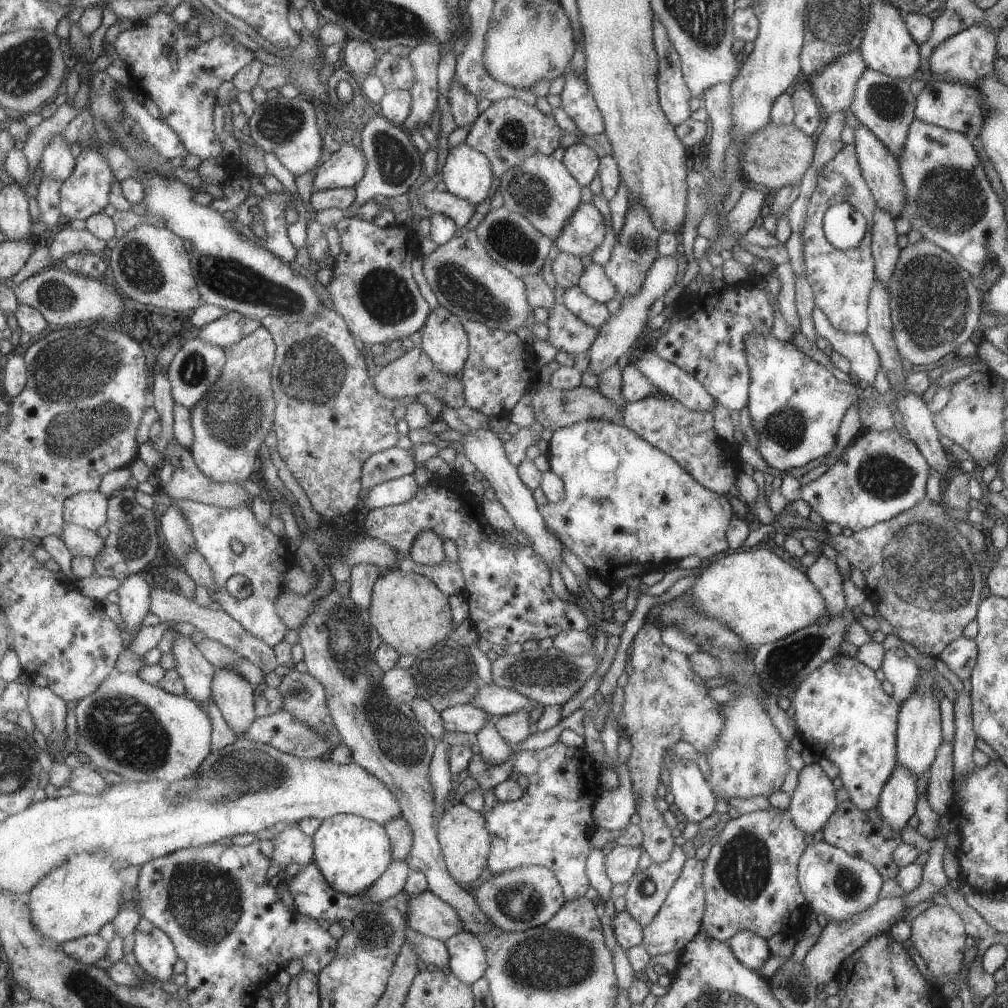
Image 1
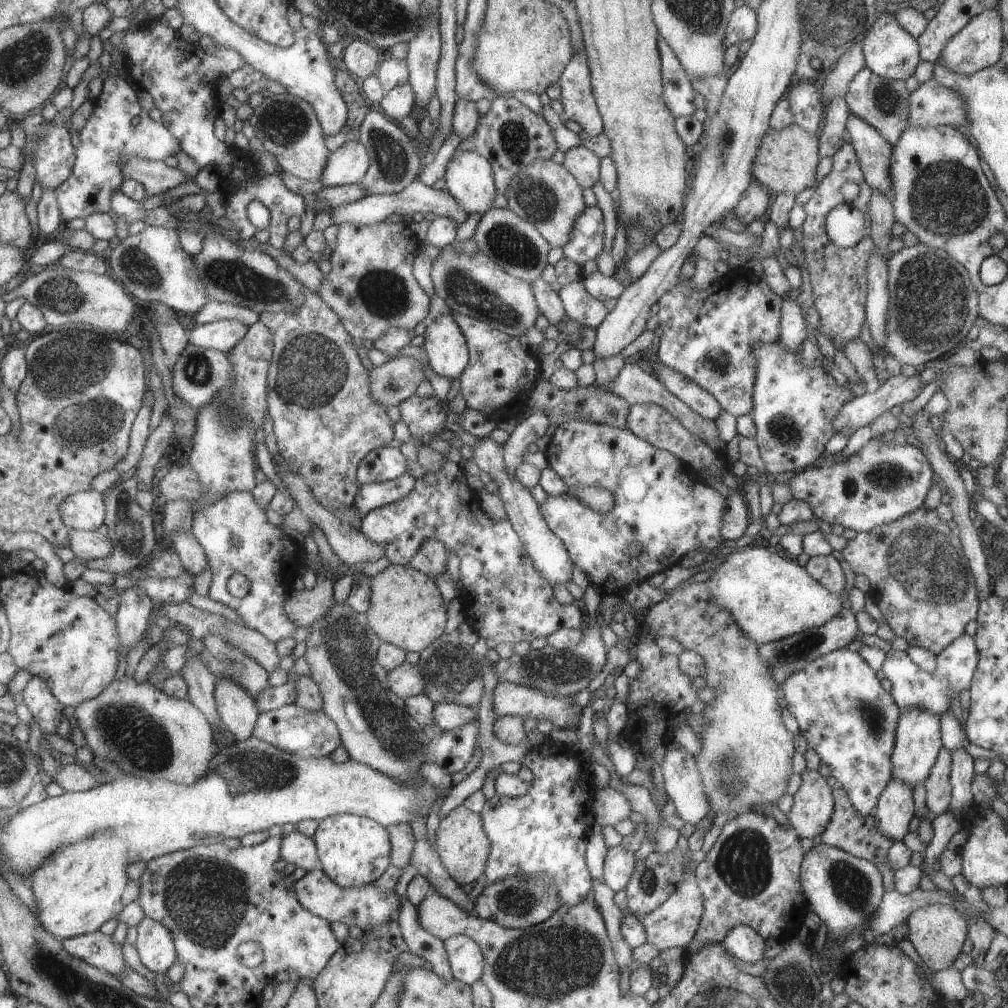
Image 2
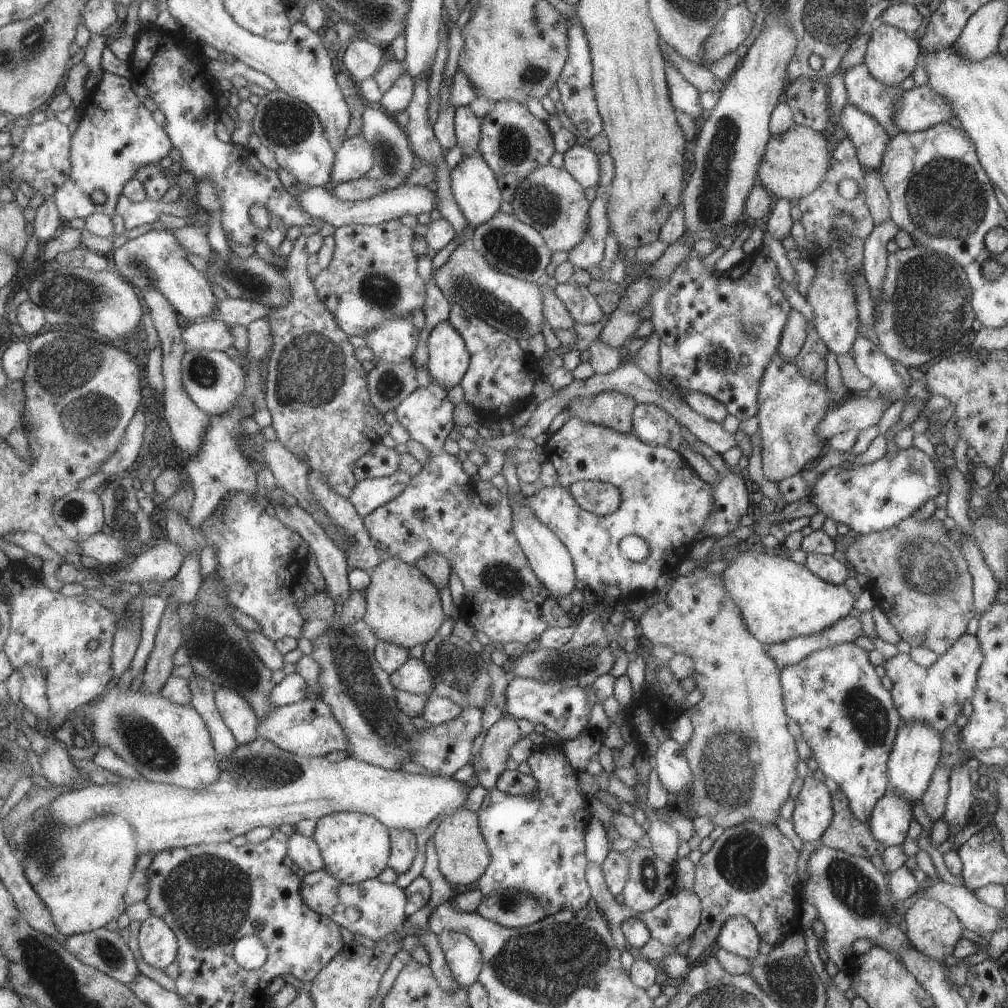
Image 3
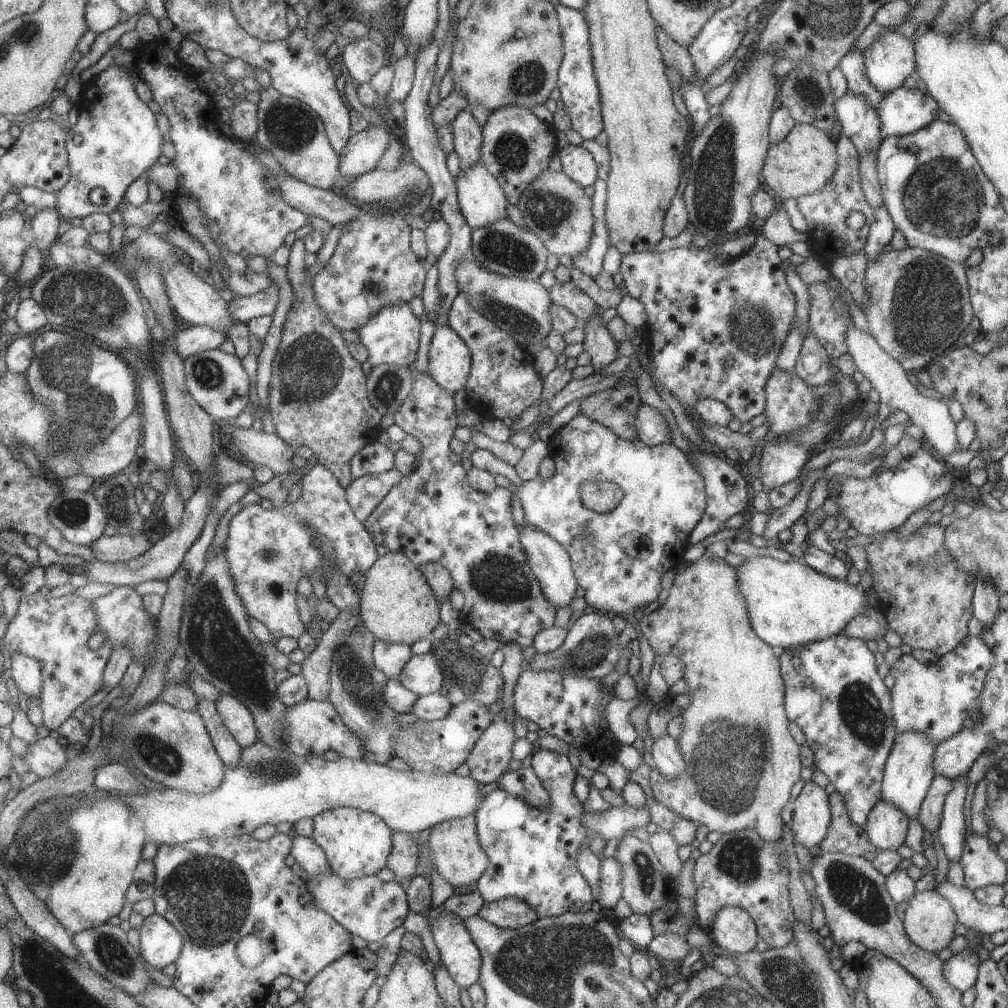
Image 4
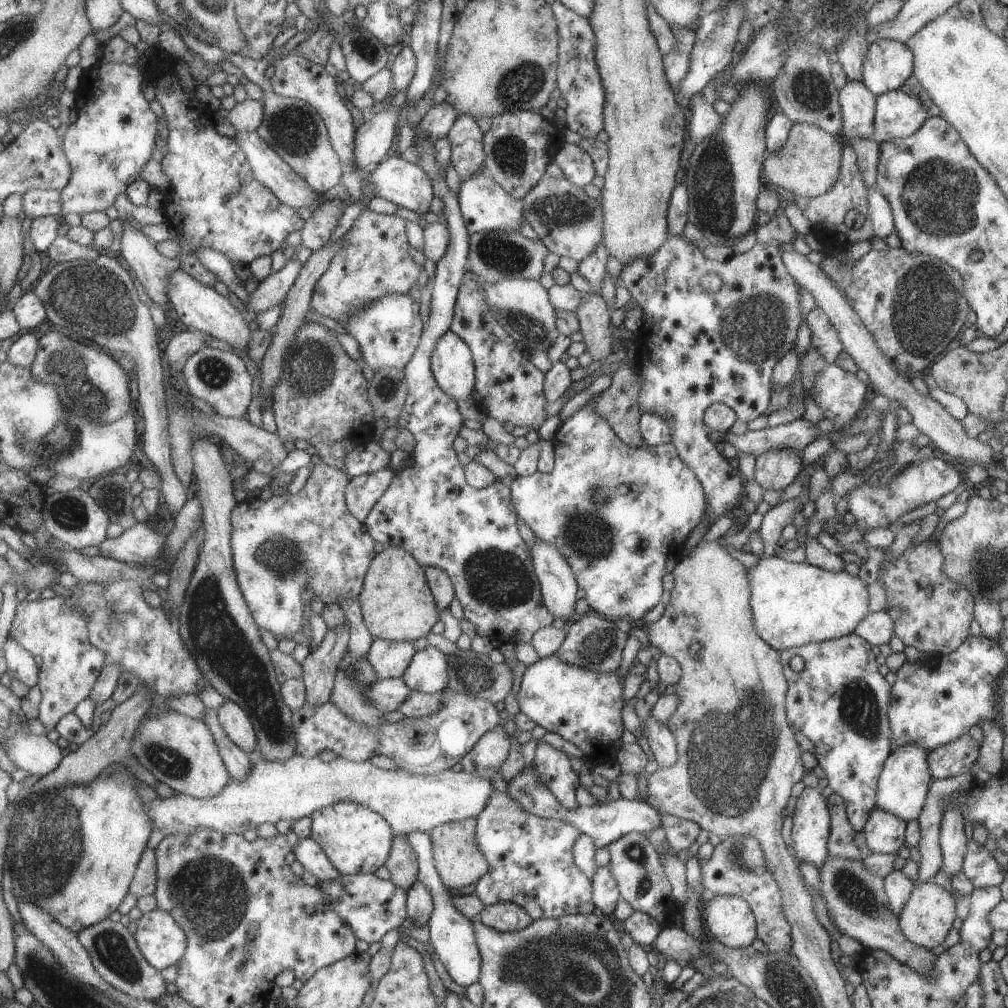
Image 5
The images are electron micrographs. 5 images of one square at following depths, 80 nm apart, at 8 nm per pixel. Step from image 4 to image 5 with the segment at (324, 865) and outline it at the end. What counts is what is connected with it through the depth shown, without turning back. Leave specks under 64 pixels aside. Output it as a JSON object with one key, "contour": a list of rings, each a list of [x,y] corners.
{"contour":[[[310,836],[298,838],[290,851],[294,854],[294,860],[297,860],[304,870],[313,874],[317,881],[330,881],[341,875]]]}

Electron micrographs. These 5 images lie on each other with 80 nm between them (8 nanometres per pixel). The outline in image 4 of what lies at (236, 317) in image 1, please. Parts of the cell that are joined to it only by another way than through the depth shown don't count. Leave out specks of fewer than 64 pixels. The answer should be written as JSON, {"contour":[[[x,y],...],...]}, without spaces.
{"contour":[[[191,325],[176,332],[174,345],[176,353],[183,360],[201,351],[219,349],[226,340],[227,336],[223,331],[205,325]]]}

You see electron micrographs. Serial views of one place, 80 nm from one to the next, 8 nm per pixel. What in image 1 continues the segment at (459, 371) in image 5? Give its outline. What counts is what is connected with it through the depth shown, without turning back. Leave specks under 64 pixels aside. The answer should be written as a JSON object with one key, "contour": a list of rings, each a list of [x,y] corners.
{"contour":[[[443,307],[430,310],[421,330],[419,347],[437,370],[454,375],[468,355],[468,338],[462,319]]]}

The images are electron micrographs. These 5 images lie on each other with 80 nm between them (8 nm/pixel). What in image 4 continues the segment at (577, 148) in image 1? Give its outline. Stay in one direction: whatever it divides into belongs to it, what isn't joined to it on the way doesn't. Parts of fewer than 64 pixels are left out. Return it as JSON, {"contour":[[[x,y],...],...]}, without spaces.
{"contour":[[[567,145],[556,152],[562,171],[580,187],[591,186],[597,180],[597,165],[593,157],[581,145]]]}

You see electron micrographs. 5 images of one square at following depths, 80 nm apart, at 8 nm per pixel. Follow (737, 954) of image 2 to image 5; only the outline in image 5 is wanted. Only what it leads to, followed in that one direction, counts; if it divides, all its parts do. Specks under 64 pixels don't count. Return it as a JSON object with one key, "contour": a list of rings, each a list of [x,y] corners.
{"contour":[[[715,895],[701,910],[703,928],[718,943],[732,949],[748,947],[756,939],[756,922],[739,897]]]}

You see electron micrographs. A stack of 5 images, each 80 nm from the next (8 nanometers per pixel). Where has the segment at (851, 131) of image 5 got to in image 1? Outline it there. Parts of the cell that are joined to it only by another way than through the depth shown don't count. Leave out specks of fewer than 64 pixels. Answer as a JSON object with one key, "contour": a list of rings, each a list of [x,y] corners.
{"contour":[[[855,126],[852,130],[855,134],[855,142],[852,145],[855,148],[858,166],[877,208],[881,208],[881,210],[889,212],[893,218],[897,218],[903,210],[905,192],[903,192],[903,182],[899,178],[899,168],[895,156],[889,154],[889,150],[883,146],[883,142],[879,142],[879,138],[875,138],[875,134],[871,134],[865,126]]]}

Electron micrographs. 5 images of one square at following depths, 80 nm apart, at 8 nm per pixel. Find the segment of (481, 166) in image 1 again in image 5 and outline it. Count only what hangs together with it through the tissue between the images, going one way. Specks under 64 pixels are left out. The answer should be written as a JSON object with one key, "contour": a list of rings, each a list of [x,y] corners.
{"contour":[[[485,170],[473,173],[469,178],[460,181],[456,185],[456,190],[458,191],[456,197],[458,198],[460,213],[469,234],[488,230],[518,230],[519,224],[525,223],[522,214],[522,202],[519,199],[511,198]]]}

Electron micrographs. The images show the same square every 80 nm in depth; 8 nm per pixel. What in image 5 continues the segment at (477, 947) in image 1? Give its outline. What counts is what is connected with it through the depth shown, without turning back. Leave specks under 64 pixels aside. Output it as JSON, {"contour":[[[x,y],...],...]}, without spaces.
{"contour":[[[411,831],[407,833],[406,839],[417,857],[417,868],[419,879],[430,890],[432,898],[432,911],[428,918],[429,938],[428,941],[443,964],[449,978],[461,986],[469,986],[478,982],[480,973],[480,952],[478,951],[474,937],[472,922],[465,918],[458,910],[453,908],[449,902],[451,894],[441,882],[433,864],[433,853],[429,833]]]}

